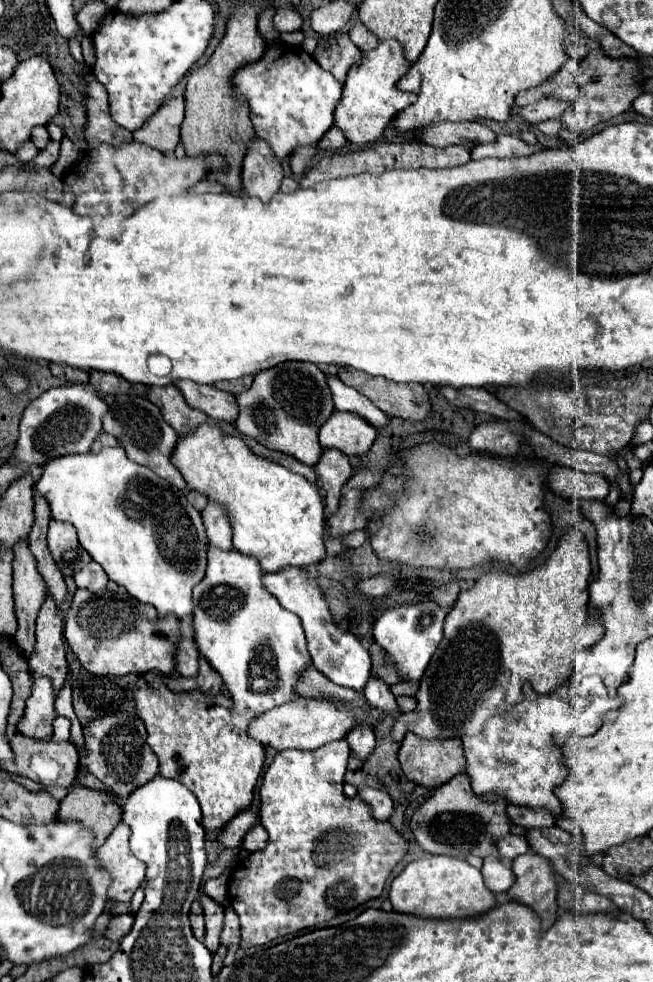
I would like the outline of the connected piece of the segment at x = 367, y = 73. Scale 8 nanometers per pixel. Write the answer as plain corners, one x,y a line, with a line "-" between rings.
383,40
379,46
367,54
363,54
363,60
355,66
351,66
347,80
343,84
341,102
335,108
335,126
345,134
345,138
351,144
367,144
375,142
385,126
391,122
391,118
413,104
417,100
411,92
397,90
397,80
409,70
409,64
403,56
403,48
397,40

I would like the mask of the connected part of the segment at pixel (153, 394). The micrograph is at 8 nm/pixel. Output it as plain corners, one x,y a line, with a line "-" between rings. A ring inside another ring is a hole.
169,384
165,388
151,386
149,392
147,392
147,398
153,404
159,406
165,422
171,424
177,434
185,434
185,432
193,430
195,426
199,426
199,424
209,420
201,410
189,408
189,404
185,402
183,394
173,384

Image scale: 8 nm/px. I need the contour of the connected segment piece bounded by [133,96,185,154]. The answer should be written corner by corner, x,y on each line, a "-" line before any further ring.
173,98
165,102
139,130
133,132
137,142
145,142
159,152
173,152
179,144
179,126
183,122
183,98

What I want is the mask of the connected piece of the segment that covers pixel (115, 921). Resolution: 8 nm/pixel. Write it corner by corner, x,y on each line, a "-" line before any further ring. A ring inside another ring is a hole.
121,914
121,916
113,916
107,930
105,930
105,938
109,940
121,940
133,924
133,916
131,914

